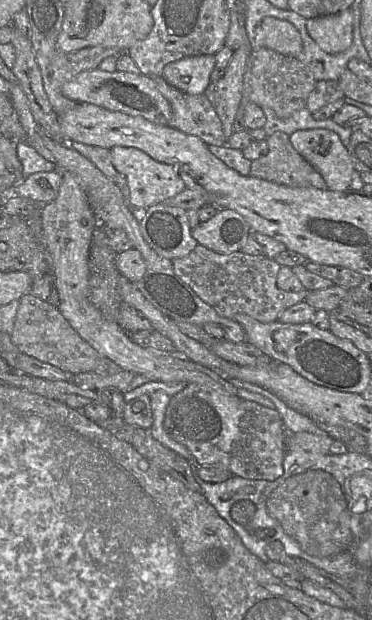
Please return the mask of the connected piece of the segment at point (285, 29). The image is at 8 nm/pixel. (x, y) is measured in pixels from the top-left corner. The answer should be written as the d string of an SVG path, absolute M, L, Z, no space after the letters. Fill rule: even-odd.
M266 16L261 26L265 36L265 47L282 55L296 57L303 45L301 35L288 21Z

